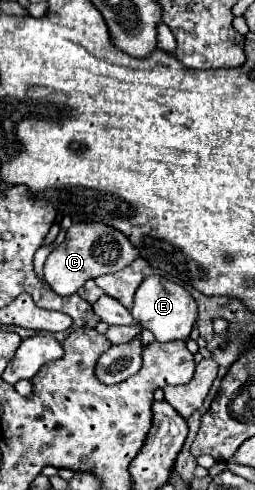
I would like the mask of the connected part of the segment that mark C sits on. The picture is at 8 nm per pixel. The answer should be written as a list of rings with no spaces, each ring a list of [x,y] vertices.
[[[77,222],[67,230],[65,242],[49,254],[45,262],[45,280],[57,294],[69,296],[75,294],[87,280],[117,272],[129,266],[137,256],[139,250],[119,230],[99,222]]]

